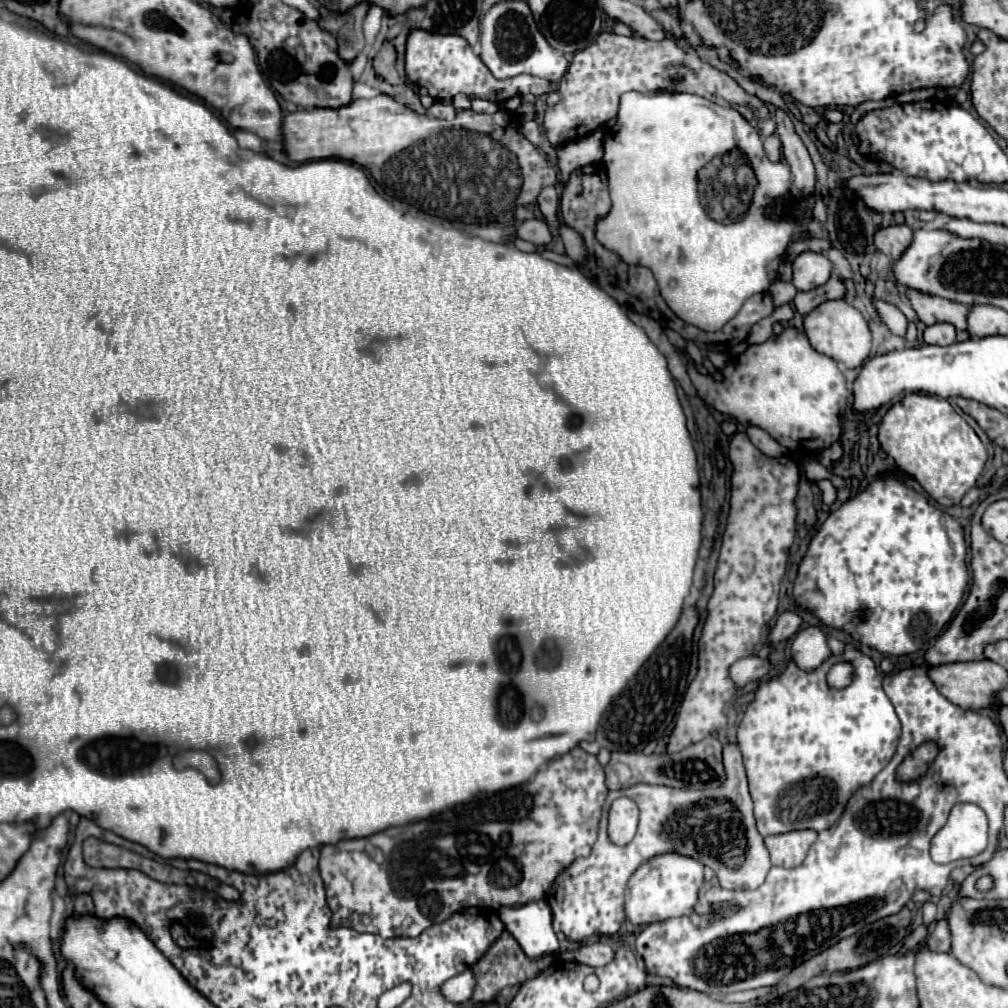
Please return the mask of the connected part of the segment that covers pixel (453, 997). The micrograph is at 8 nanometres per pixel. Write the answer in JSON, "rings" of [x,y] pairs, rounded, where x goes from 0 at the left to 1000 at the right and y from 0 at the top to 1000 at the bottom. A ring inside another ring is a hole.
{"rings":[[[464,960],[462,964],[446,970],[440,978],[438,978],[438,986],[446,992],[446,994],[452,994],[452,996],[460,996],[466,992],[468,988],[468,982],[470,982],[470,966],[468,962]]]}

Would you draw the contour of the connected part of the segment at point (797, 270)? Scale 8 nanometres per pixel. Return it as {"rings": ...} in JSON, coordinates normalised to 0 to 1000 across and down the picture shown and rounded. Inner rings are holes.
{"rings":[[[796,250],[788,258],[788,278],[790,288],[806,288],[821,280],[825,262],[821,256],[810,250]]]}

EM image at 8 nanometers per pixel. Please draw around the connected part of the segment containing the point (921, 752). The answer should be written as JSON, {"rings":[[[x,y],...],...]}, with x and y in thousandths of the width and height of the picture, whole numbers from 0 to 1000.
{"rings":[[[925,736],[915,738],[913,742],[909,742],[909,744],[893,758],[893,762],[891,762],[891,772],[899,776],[899,774],[907,774],[907,772],[915,770],[915,768],[919,766],[921,758],[927,754],[929,748],[931,748],[929,738],[925,738]]]}

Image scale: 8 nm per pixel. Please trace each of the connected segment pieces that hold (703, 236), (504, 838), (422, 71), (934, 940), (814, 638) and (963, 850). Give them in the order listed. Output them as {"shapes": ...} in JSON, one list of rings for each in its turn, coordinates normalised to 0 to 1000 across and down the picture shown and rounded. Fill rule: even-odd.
{"shapes":[[[[621,91],[615,97],[613,121],[599,137],[597,161],[603,171],[607,206],[599,216],[591,218],[591,238],[611,250],[621,262],[645,266],[653,278],[657,296],[675,317],[698,329],[712,329],[712,325],[730,313],[738,298],[764,286],[784,236],[794,226],[794,218],[780,208],[778,212],[770,212],[770,200],[784,200],[788,194],[784,165],[778,159],[762,159],[752,129],[732,109],[688,93]],[[726,147],[742,153],[752,185],[740,214],[730,222],[714,222],[698,210],[692,198],[692,169],[708,155],[716,155]]],[[[571,740],[569,746],[556,750],[556,754],[548,754],[532,772],[512,782],[452,800],[425,813],[385,821],[365,831],[339,833],[321,839],[317,843],[317,867],[323,879],[323,895],[329,903],[329,917],[377,927],[379,931],[413,931],[423,921],[438,917],[458,901],[486,899],[494,903],[498,899],[538,893],[562,859],[573,849],[585,847],[601,788],[599,762],[591,750]],[[375,843],[383,853],[373,853]],[[387,865],[393,867],[393,877],[389,875]]],[[[411,28],[403,42],[403,73],[407,81],[421,85],[425,93],[433,99],[446,99],[452,93],[460,91],[466,97],[482,97],[488,101],[500,101],[512,93],[542,93],[546,91],[548,83],[534,75],[518,73],[504,79],[492,79],[482,63],[468,52],[468,46],[454,34],[437,34],[437,32],[423,32],[419,28]]],[[[931,913],[919,931],[919,938],[925,942],[940,944],[942,942],[942,923],[938,913]]],[[[812,621],[790,629],[790,635],[786,637],[786,653],[792,659],[792,663],[806,667],[808,663],[813,663],[815,657],[823,651],[825,647],[821,643],[821,633]]],[[[948,798],[938,817],[927,827],[923,849],[929,856],[966,850],[980,837],[980,813],[968,798]]]]}

